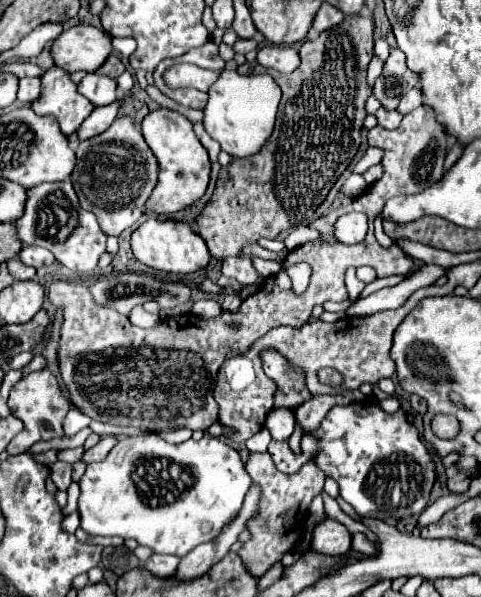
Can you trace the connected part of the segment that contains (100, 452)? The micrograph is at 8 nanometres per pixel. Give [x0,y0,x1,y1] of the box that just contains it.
[83,437,117,463]

